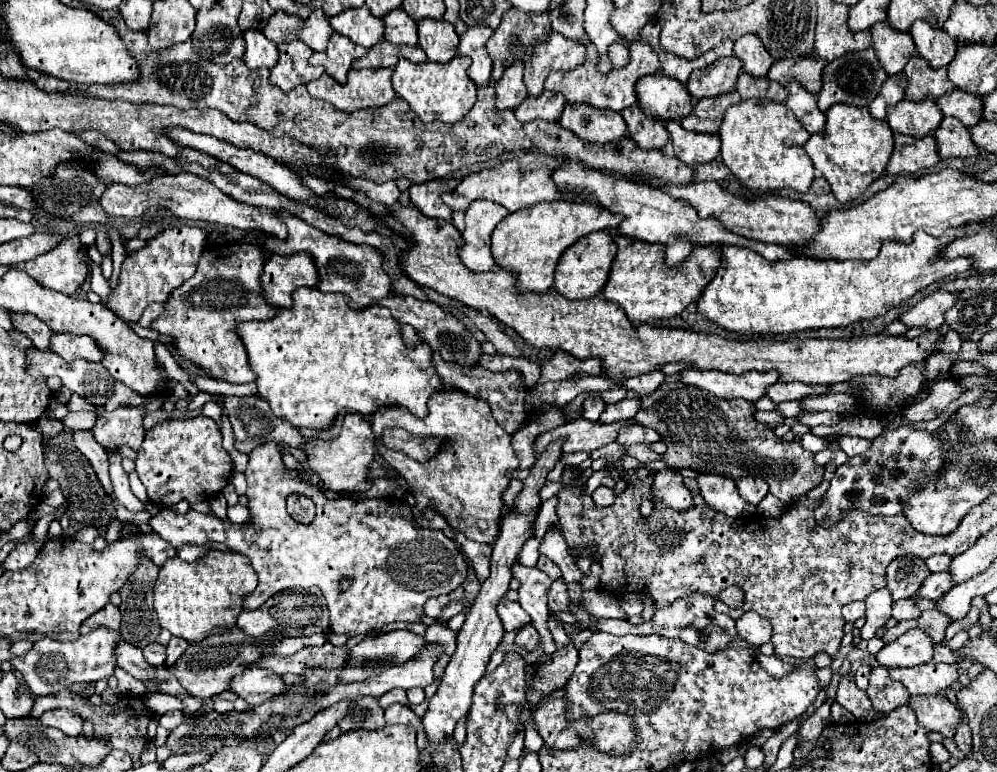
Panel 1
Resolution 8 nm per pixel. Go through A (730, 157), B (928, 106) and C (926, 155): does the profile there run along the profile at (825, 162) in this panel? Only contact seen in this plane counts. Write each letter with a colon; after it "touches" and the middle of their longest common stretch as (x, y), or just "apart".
A: touches (809, 156)
B: touches (889, 126)
C: touches (891, 152)

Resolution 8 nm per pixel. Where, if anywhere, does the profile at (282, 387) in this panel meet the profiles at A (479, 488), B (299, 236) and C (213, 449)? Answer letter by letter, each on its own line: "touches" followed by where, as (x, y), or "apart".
A: touches (406, 407)
B: touches (348, 299)
C: apart

